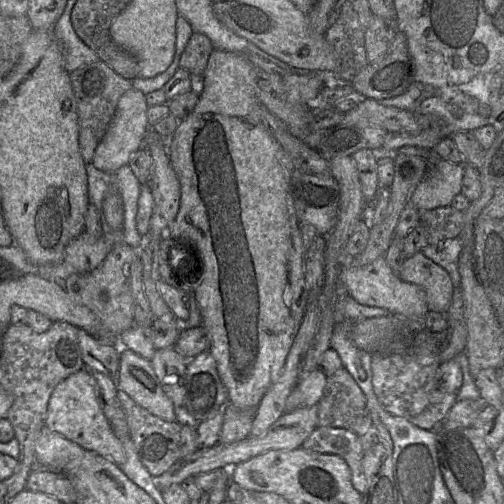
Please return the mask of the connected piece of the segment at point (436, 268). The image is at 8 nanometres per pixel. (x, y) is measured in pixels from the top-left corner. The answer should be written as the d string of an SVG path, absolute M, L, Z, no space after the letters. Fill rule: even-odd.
M419 251L405 259L397 276L424 289L430 310L446 313L452 300L454 286L444 268Z

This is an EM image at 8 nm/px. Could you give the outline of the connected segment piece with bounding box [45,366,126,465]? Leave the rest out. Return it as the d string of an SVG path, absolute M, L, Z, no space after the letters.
M85 366L61 381L53 390L46 412L45 427L59 433L86 451L110 458L117 465L126 461L122 442L115 435L103 413L90 370Z

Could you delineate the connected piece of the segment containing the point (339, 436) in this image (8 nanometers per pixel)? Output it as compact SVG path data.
M318 426L301 447L342 457L350 468L354 488L364 494L371 484L364 468L364 436L341 427Z

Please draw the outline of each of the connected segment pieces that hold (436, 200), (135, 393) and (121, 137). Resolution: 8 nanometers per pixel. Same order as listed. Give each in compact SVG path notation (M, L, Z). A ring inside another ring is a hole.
M442 159L432 162L411 201L420 211L450 206L461 191L464 165Z
M122 349L119 354L117 389L124 391L139 406L151 414L168 422L176 421L175 406L163 391L153 369L152 362L140 357L129 349Z
M133 87L119 98L115 114L91 160L97 169L103 172L114 172L128 165L130 156L144 146L151 129L147 120L148 107L145 94Z

